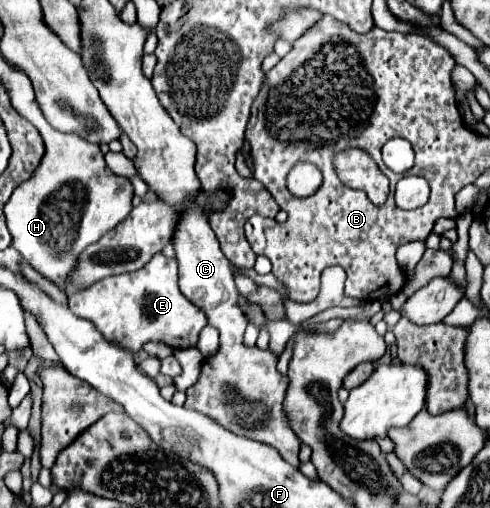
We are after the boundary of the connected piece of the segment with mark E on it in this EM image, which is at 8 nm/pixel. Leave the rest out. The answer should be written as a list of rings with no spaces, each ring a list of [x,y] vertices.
[[[155,254],[149,266],[133,274],[109,276],[69,298],[69,310],[97,326],[113,344],[125,350],[141,350],[145,342],[163,342],[171,348],[197,346],[199,332],[207,326],[201,308],[189,302],[177,286],[177,260]]]

